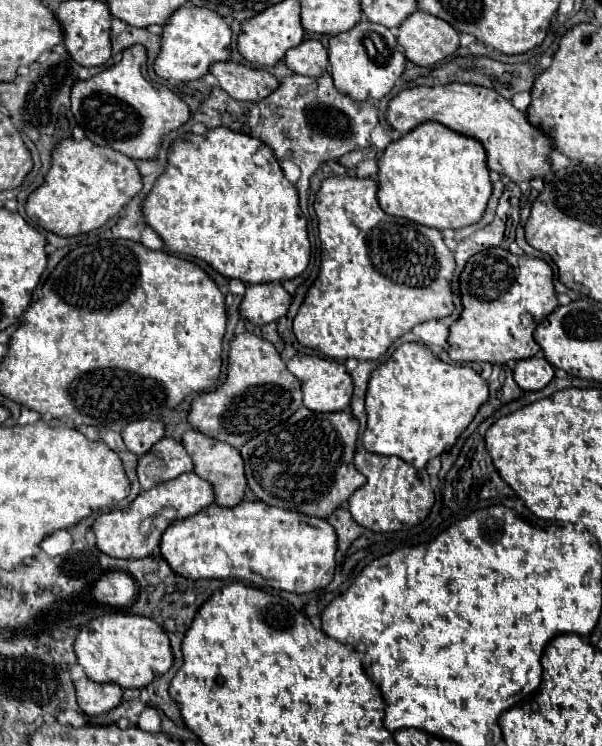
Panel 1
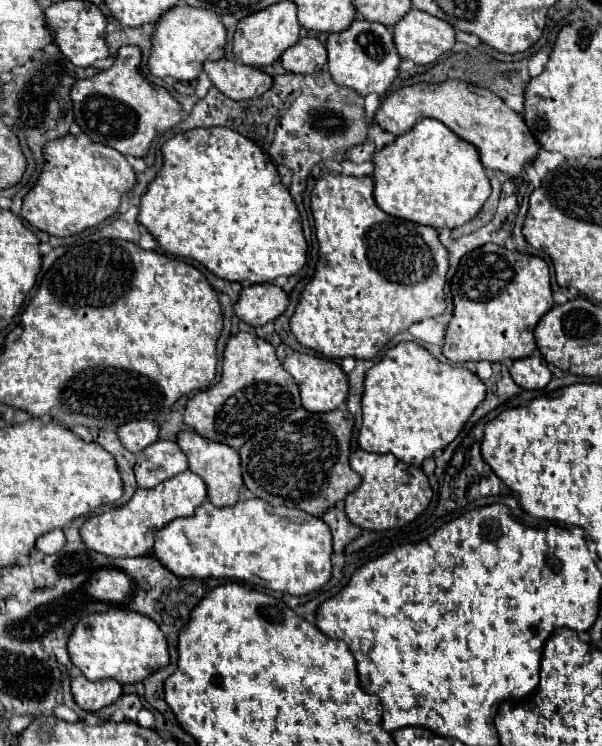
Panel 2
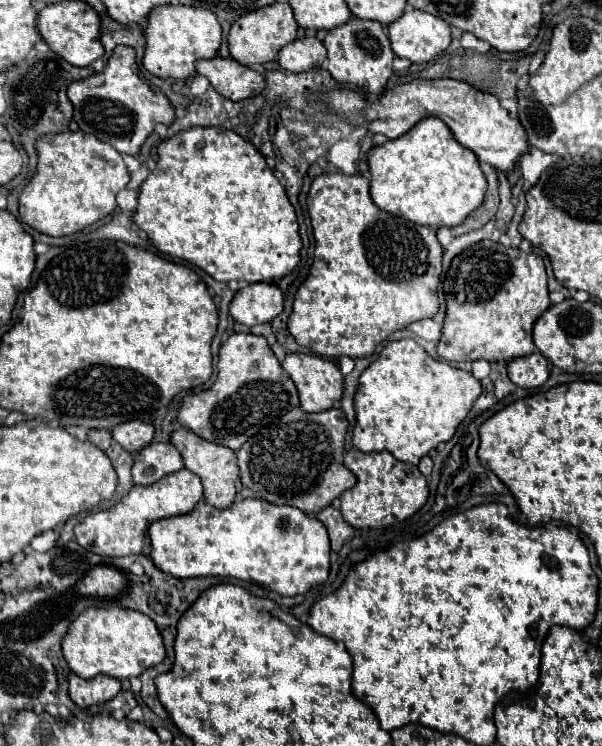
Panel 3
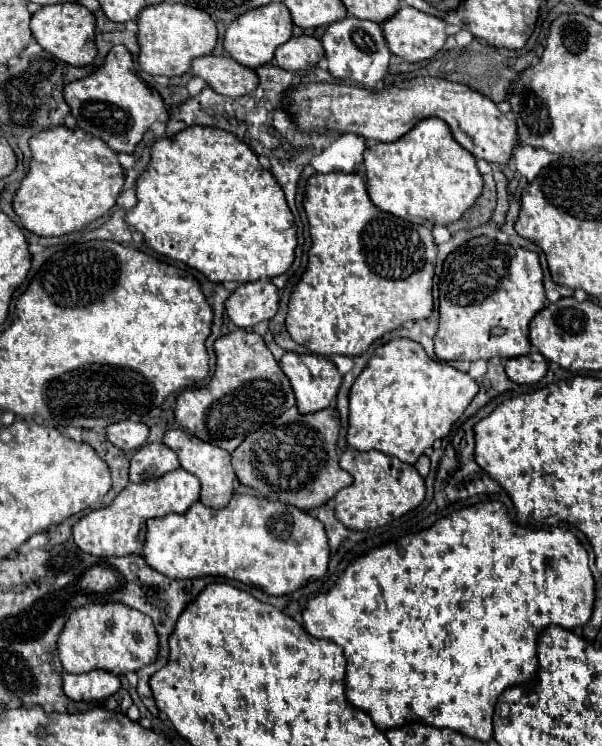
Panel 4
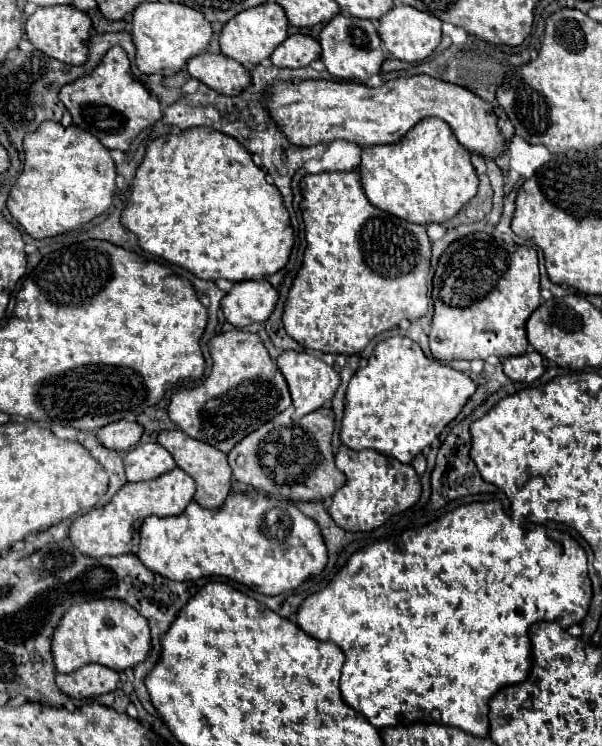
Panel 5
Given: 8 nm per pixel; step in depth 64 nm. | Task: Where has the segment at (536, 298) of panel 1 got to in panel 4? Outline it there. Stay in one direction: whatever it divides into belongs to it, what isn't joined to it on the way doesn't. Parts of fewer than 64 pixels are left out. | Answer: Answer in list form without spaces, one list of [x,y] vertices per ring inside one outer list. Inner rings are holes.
[[[480,236],[454,250],[440,274],[440,322],[434,338],[438,360],[492,360],[530,352],[528,326],[546,306],[544,274],[536,252]]]

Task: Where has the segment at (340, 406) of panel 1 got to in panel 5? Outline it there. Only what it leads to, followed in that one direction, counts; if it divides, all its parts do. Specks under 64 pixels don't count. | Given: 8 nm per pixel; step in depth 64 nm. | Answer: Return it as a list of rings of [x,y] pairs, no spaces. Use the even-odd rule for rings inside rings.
[[[288,350],[288,352],[282,352],[278,356],[276,364],[278,364],[280,372],[284,374],[284,378],[288,382],[288,388],[290,388],[290,394],[292,394],[292,402],[294,402],[294,408],[296,408],[294,420],[300,420],[308,412],[314,412],[316,408],[322,408],[328,400],[334,398],[334,392],[340,386],[340,374],[330,364],[326,364],[322,358],[318,358],[314,354]]]

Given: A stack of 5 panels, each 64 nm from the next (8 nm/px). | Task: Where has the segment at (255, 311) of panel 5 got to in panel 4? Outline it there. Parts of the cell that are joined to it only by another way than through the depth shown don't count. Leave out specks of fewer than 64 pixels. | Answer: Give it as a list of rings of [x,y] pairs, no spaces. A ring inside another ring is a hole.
[[[270,280],[240,284],[226,300],[226,314],[240,328],[256,326],[278,312],[278,288]]]

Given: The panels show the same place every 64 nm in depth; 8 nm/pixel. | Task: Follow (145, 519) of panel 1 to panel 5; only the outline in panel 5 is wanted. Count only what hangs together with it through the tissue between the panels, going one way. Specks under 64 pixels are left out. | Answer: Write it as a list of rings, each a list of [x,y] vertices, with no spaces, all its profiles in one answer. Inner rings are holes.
[[[180,468],[170,470],[148,482],[124,484],[112,498],[110,504],[90,510],[88,514],[76,518],[70,526],[72,544],[86,556],[122,556],[132,552],[132,536],[142,526],[146,516],[170,516],[182,514],[184,508],[194,500],[196,482]]]

